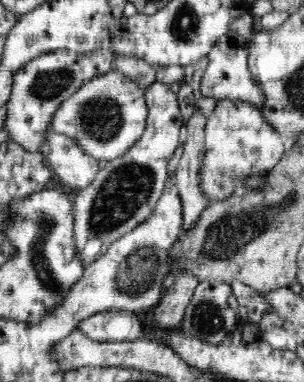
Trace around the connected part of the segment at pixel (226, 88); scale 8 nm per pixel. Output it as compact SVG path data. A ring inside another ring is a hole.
M220 36L214 48L207 56L208 67L204 70L200 82L200 91L204 97L224 98L231 100L246 100L252 102L257 108L262 107L261 90L252 81L250 70L248 69L248 55L250 42L238 37Z

